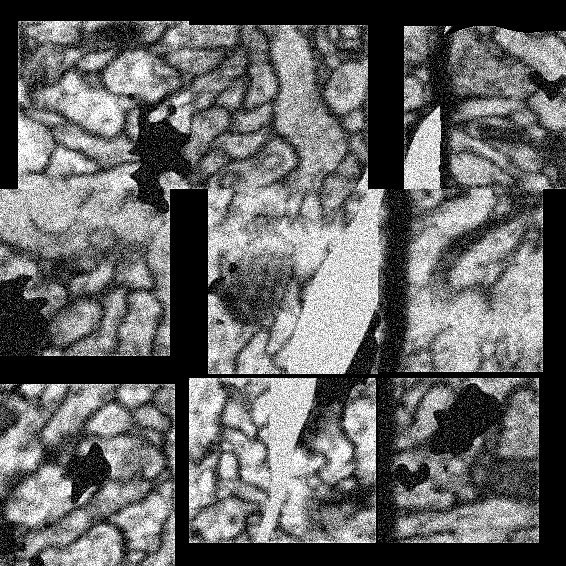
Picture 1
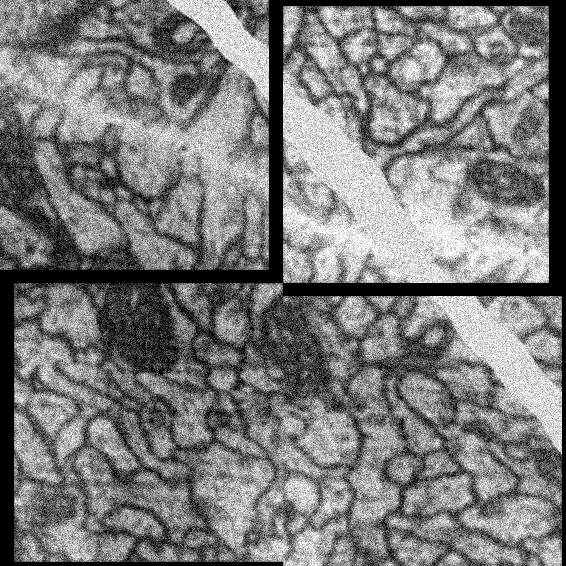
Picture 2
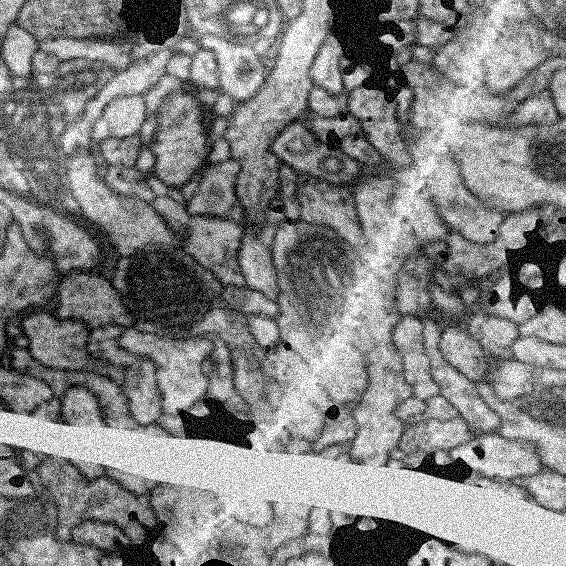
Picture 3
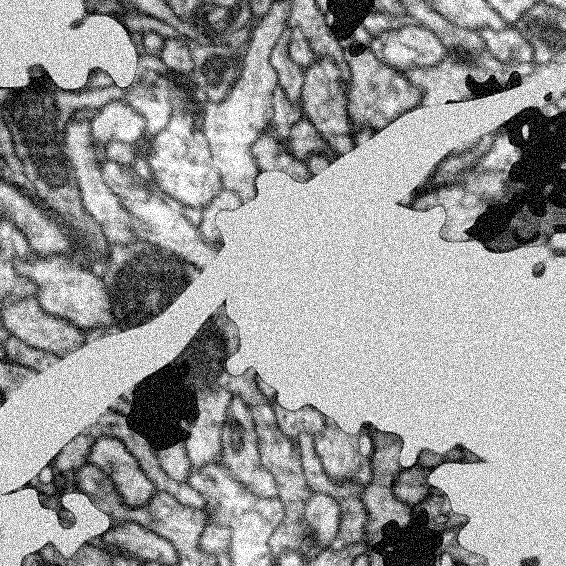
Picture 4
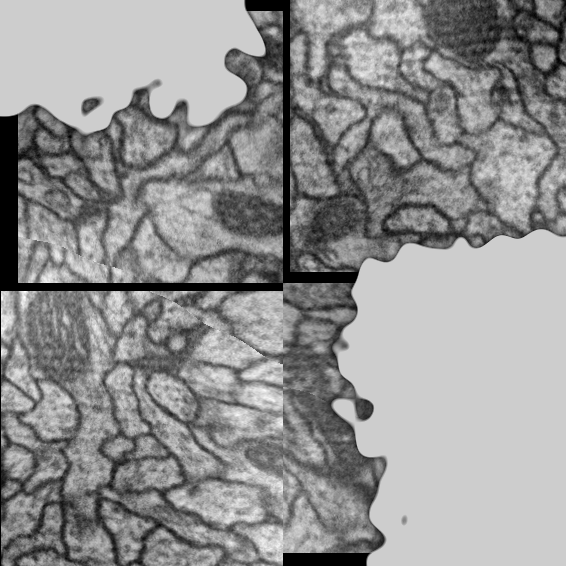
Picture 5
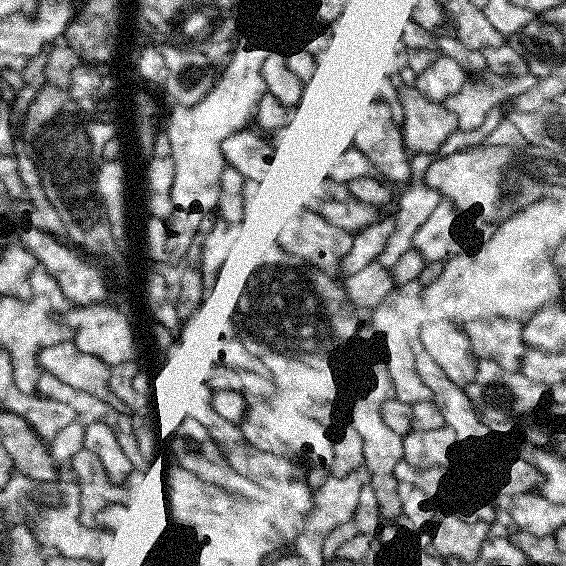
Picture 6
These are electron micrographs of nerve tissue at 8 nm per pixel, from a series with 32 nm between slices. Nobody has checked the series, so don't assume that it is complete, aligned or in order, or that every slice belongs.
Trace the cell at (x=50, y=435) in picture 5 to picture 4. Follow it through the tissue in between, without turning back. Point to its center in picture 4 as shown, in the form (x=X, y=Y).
(x=345, y=447)

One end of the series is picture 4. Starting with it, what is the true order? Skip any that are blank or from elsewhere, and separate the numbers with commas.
4, 6, 2, 5, 3, 1

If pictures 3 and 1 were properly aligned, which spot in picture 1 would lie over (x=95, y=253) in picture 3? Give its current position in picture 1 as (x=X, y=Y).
(x=462, y=269)

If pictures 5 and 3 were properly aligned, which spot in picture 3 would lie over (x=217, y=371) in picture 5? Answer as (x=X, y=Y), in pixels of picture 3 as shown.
(x=504, y=325)

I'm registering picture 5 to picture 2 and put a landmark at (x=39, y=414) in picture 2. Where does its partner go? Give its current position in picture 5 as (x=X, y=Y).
(x=323, y=121)

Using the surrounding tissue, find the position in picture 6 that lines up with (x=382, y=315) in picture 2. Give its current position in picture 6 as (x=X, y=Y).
(x=402, y=284)

